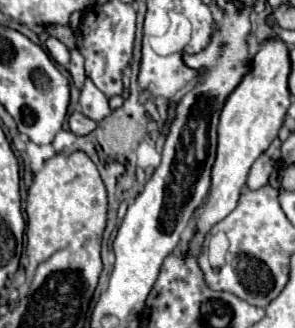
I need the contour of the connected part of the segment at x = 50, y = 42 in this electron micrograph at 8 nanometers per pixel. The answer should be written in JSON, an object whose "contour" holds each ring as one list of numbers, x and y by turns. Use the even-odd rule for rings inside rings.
{"contour":[[47,38,45,46,47,46,49,54,55,58,57,64,61,64,61,66,67,66,69,64,69,50,57,38]]}

